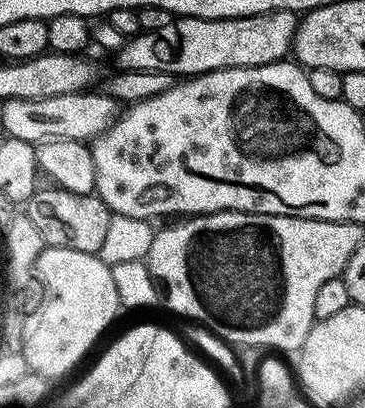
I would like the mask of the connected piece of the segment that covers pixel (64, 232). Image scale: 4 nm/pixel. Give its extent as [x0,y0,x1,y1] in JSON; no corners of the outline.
[24,185,112,255]

